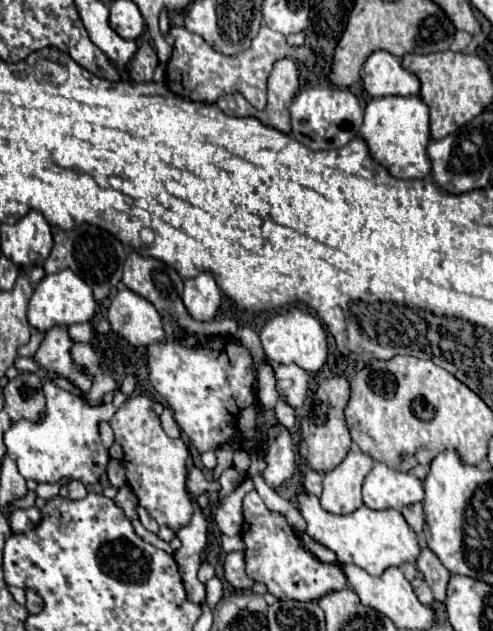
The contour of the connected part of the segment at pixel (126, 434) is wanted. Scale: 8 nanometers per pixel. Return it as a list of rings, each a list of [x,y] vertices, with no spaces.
[[[135,395],[125,401],[113,419],[109,421],[115,441],[123,447],[123,465],[127,471],[127,483],[139,499],[139,505],[159,523],[171,527],[175,533],[191,521],[193,505],[185,489],[189,451],[183,439],[171,439],[161,429],[161,421],[151,409],[151,401],[145,395]]]

